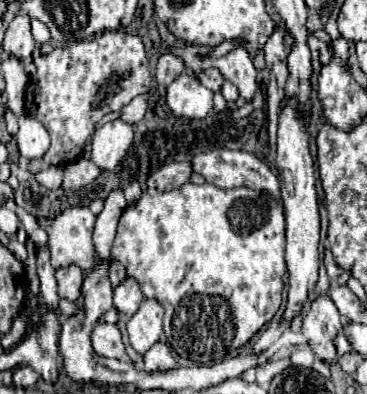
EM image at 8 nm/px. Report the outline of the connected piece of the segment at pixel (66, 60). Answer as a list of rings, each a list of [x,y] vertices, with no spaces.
[[[104,31],[94,35],[92,39],[84,39],[66,47],[56,47],[52,53],[42,55],[40,51],[34,51],[34,65],[36,65],[36,75],[30,81],[30,105],[26,99],[26,111],[36,117],[38,121],[44,123],[44,127],[50,133],[50,147],[46,151],[46,155],[42,157],[44,163],[54,165],[54,167],[64,167],[76,159],[80,159],[84,155],[84,147],[90,139],[90,135],[94,133],[96,123],[112,113],[112,111],[120,111],[124,105],[128,105],[136,95],[140,93],[148,93],[150,91],[150,83],[152,83],[152,73],[150,73],[150,65],[146,59],[146,51],[144,45],[140,41],[140,37],[124,33],[124,31]]]

